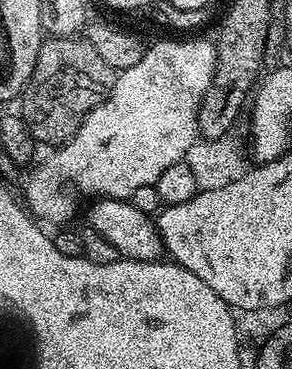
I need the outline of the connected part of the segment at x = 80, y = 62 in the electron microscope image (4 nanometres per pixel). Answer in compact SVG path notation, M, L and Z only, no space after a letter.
M77 36L43 40L36 67L20 98L20 115L35 142L57 147L71 141L84 118L109 97L115 76L116 71L100 59L89 41Z

